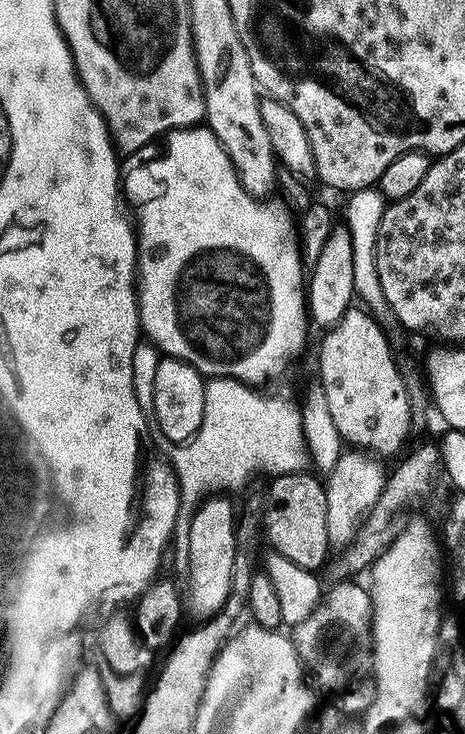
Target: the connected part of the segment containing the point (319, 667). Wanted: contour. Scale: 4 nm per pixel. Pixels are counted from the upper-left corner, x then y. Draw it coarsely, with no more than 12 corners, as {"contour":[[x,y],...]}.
{"contour":[[333,583],[294,630],[315,683],[348,694],[374,668],[372,594]]}

